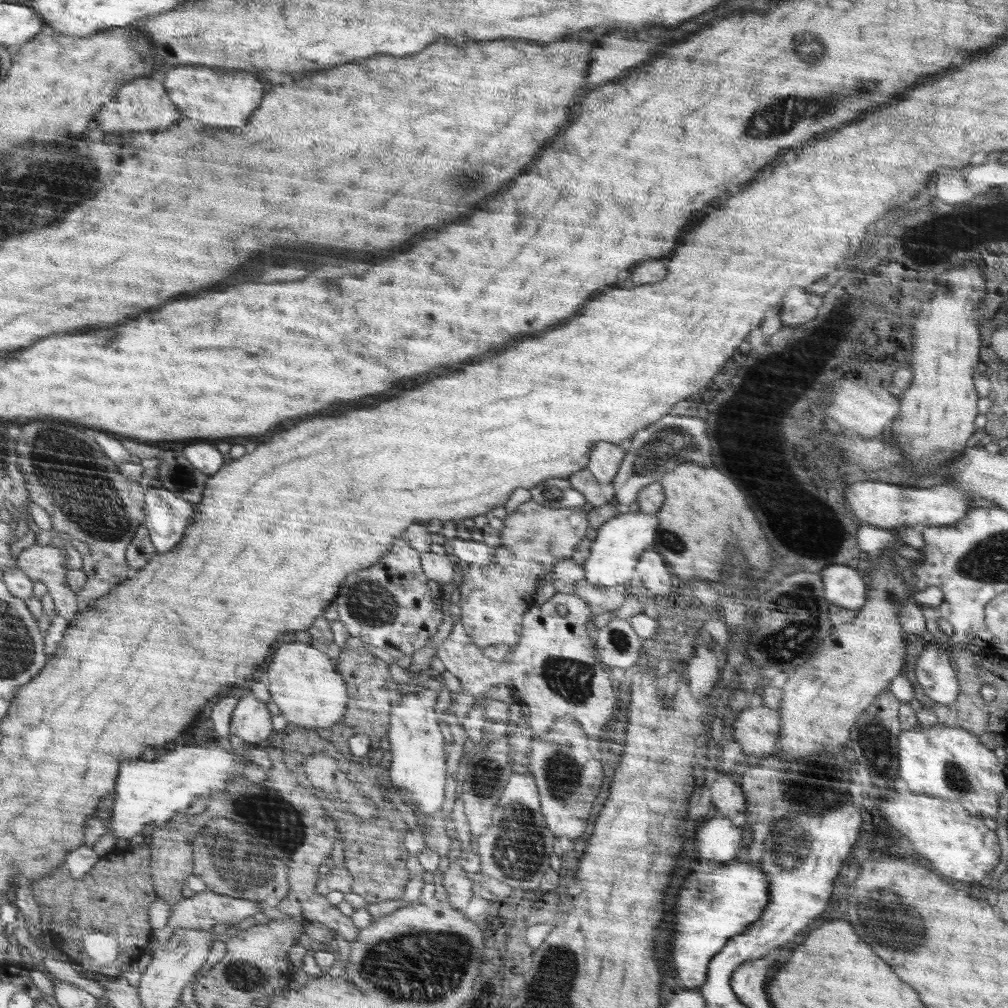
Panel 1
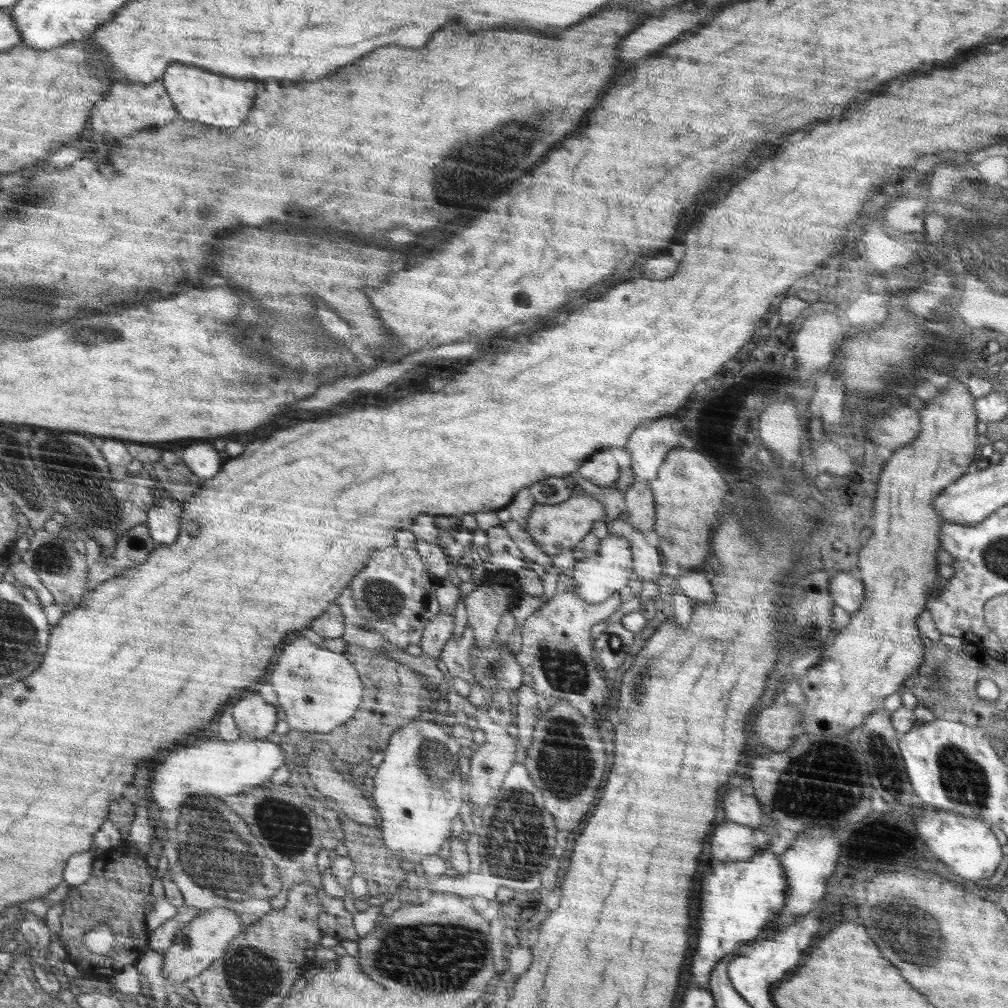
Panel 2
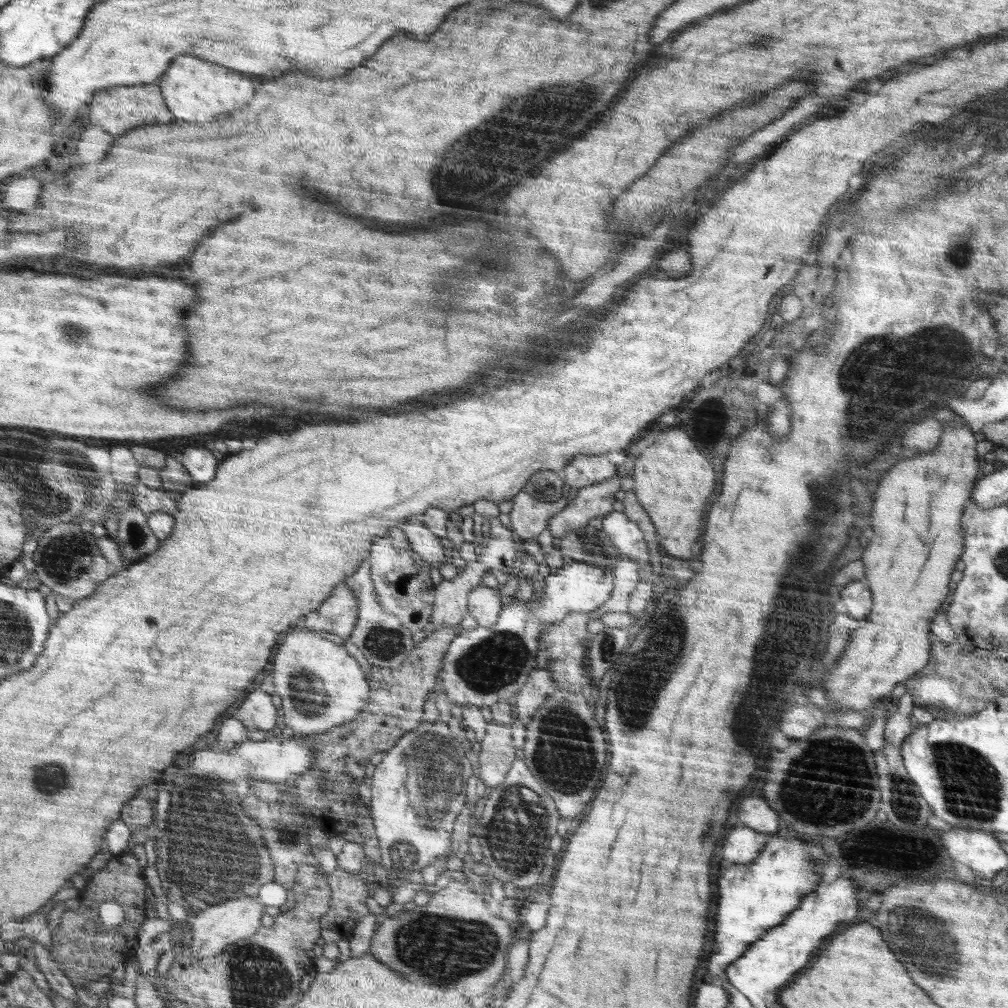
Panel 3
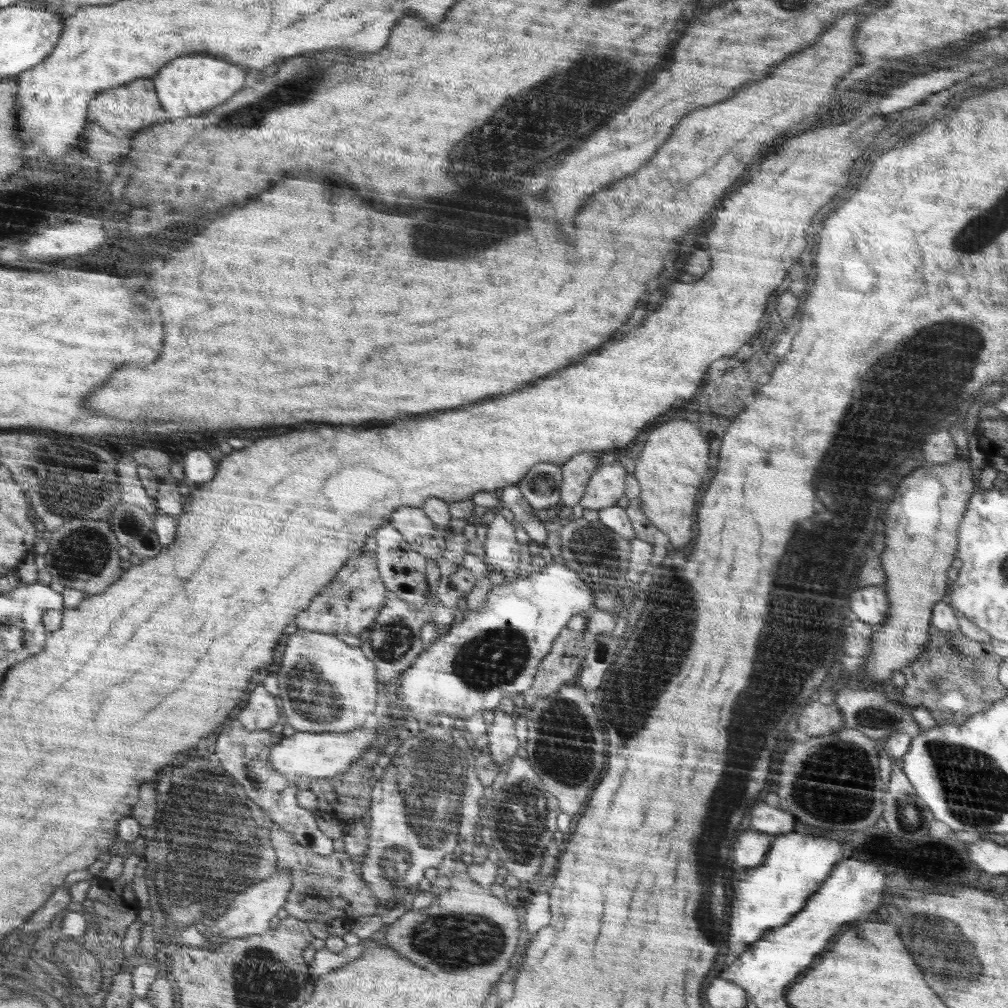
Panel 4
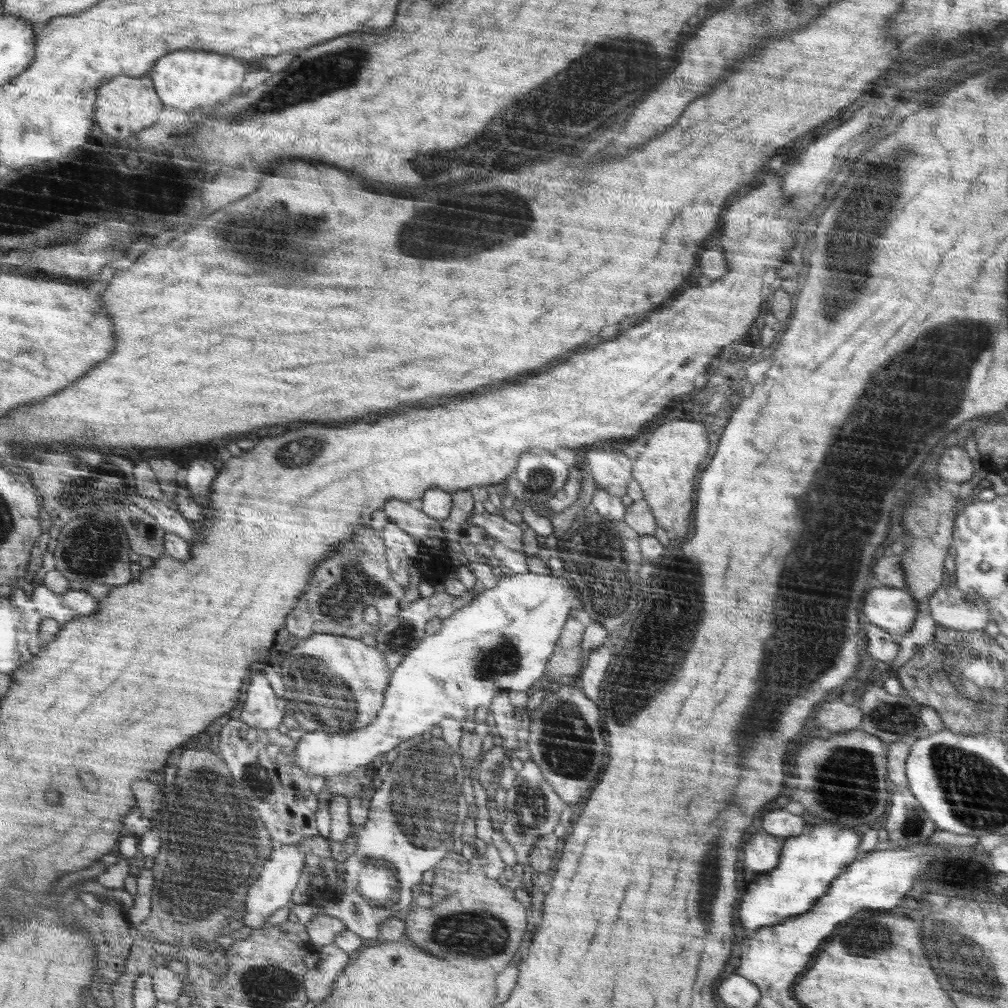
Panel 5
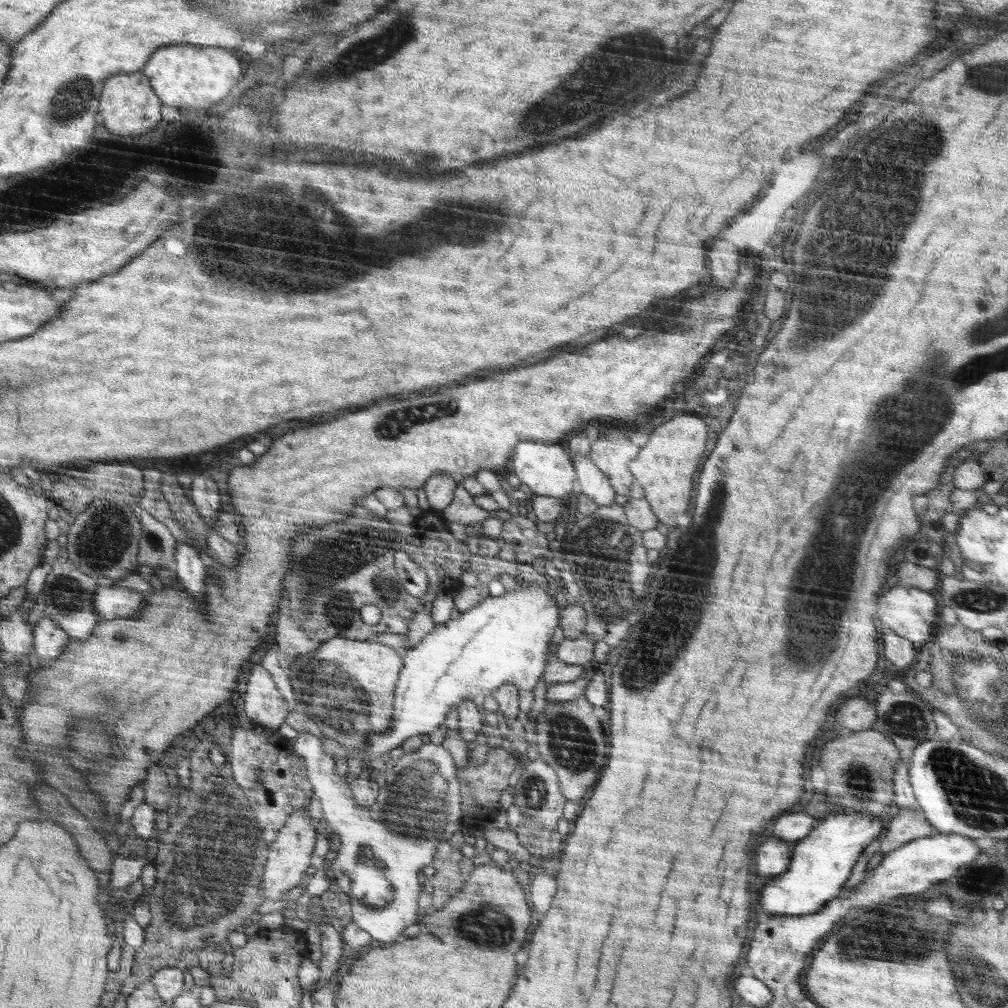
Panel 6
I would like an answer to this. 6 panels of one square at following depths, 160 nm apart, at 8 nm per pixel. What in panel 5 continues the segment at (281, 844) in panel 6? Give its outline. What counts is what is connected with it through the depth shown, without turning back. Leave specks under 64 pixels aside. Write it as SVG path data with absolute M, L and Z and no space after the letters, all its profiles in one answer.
M279 844L279 848L276 848L275 853L272 854L271 861L264 867L264 879L254 882L246 896L246 912L241 917L245 926L252 930L260 929L272 913L285 905L291 905L292 892L298 884L300 873L303 872L305 858L306 854L302 847Z

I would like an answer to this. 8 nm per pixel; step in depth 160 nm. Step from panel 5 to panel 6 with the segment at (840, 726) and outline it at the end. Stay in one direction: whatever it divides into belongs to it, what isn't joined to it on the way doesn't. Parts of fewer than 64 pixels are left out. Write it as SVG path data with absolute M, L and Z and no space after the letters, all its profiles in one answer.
M864 695L860 698L852 698L834 714L834 720L842 724L843 732L858 732L872 728L873 722L877 719L875 703L868 703Z

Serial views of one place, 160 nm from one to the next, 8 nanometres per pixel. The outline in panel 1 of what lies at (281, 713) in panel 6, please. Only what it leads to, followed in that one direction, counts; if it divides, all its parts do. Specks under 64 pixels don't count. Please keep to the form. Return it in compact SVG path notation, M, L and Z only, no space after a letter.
M249 691L244 692L233 710L229 734L239 736L247 745L258 745L272 732L270 718L264 701Z

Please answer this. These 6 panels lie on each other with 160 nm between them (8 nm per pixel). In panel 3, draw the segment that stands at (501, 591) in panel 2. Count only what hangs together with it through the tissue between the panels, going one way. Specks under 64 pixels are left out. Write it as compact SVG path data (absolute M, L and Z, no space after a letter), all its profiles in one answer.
M478 585L467 594L467 610L480 626L492 627L496 624L502 609L498 589Z

